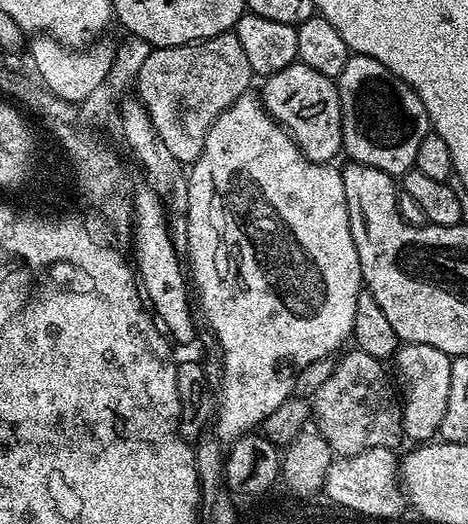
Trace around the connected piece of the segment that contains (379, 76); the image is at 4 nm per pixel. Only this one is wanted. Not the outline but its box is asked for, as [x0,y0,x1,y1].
[335,55,431,178]

